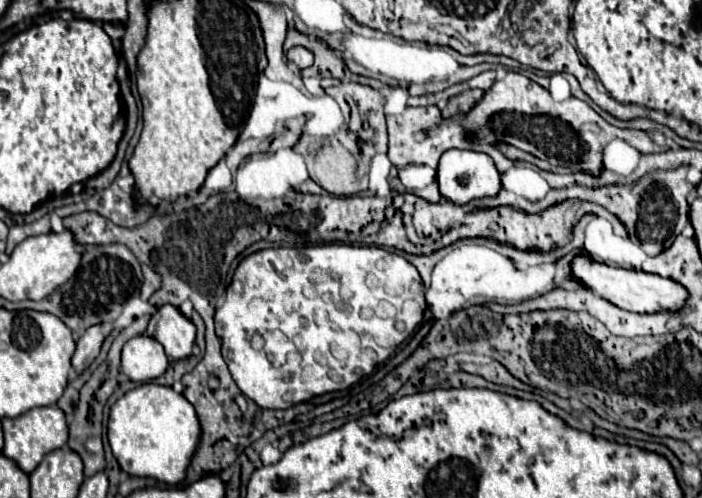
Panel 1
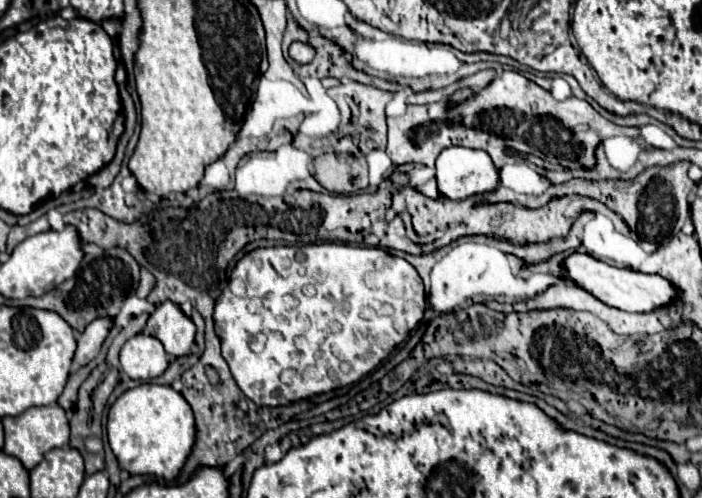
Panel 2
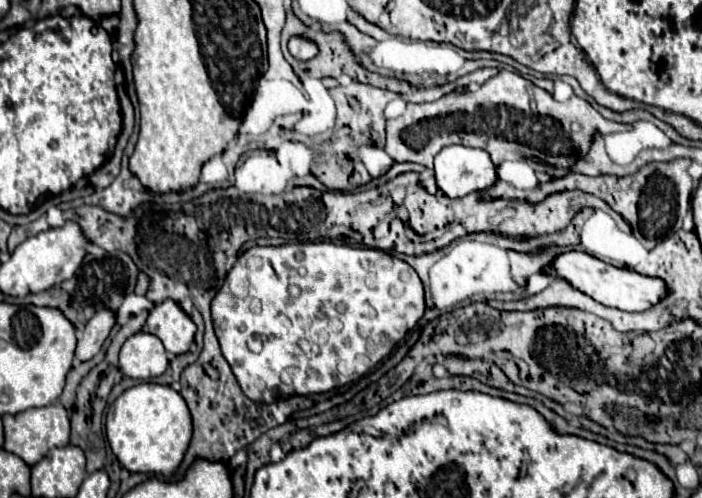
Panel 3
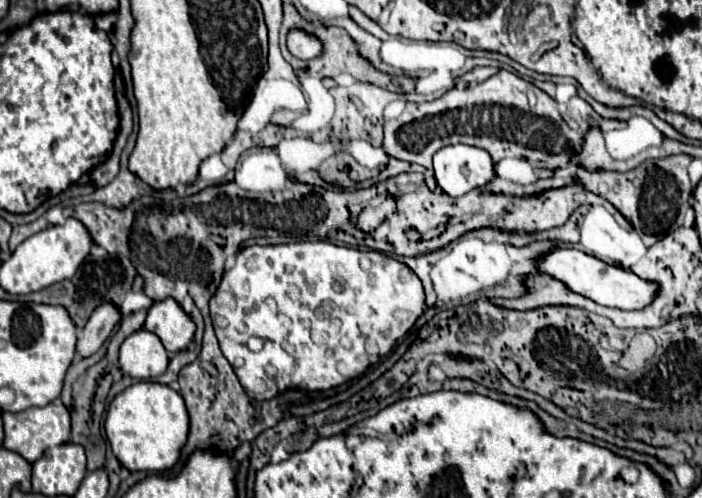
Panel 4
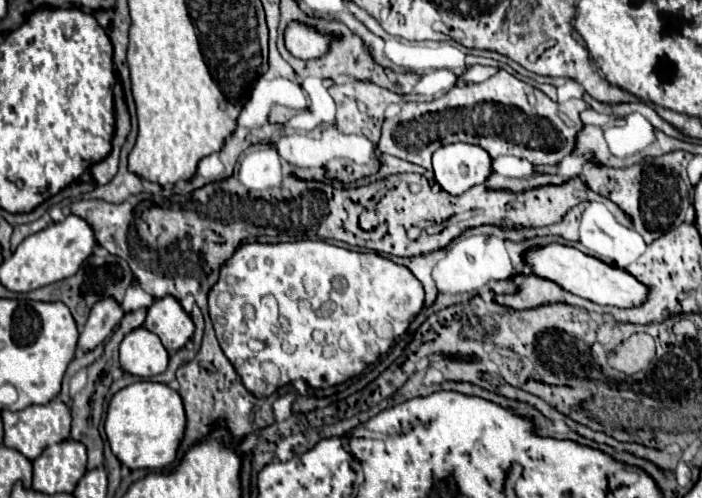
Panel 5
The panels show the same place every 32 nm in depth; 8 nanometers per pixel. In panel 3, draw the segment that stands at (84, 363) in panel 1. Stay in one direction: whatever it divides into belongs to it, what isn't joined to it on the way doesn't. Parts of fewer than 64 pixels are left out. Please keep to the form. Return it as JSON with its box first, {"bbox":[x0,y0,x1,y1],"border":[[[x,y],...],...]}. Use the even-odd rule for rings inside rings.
{"bbox":[76,308,116,360],"border":[[[102,308],[102,312],[96,312],[88,320],[86,328],[78,338],[76,346],[78,360],[90,360],[94,354],[98,354],[114,324],[116,324],[116,312],[110,312],[110,308]]]}

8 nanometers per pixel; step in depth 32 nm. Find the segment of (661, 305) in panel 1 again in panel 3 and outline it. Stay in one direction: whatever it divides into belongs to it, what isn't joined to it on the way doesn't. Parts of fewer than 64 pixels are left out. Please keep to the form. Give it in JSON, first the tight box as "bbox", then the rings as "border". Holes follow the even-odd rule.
{"bbox":[548,250,666,312],"border":[[[568,250],[568,252],[556,254],[552,264],[548,266],[548,270],[554,272],[558,278],[566,280],[574,290],[594,298],[596,302],[618,308],[618,310],[626,310],[626,312],[642,312],[666,296],[666,288],[664,288],[662,280],[640,276],[628,268],[610,266],[610,264],[606,264],[586,252],[578,252],[578,250]]]}

